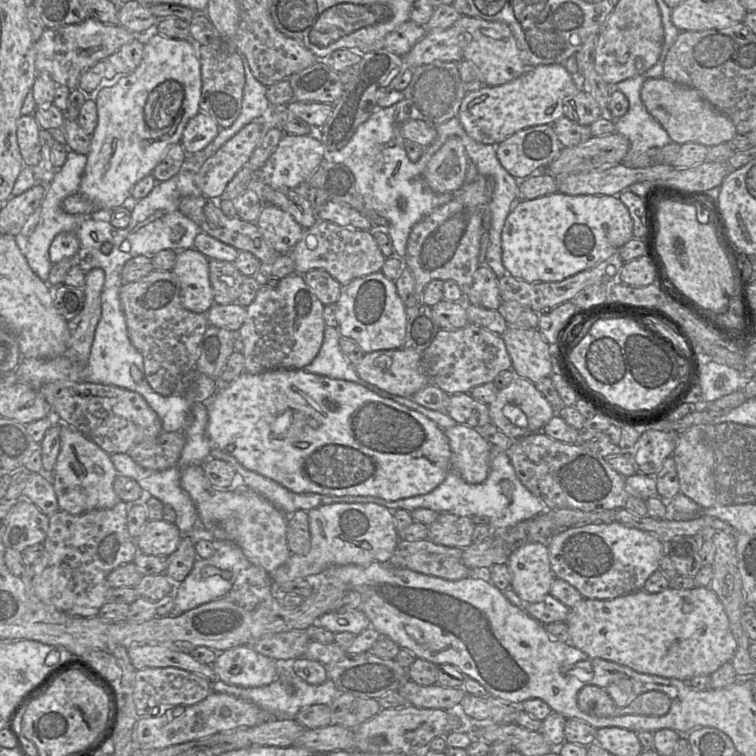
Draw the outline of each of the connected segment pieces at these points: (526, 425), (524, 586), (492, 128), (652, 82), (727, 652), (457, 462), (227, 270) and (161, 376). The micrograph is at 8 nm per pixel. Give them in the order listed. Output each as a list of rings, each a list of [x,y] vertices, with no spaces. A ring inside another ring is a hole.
[[[515,377],[507,387],[499,391],[496,399],[489,405],[489,412],[491,423],[513,440],[542,431],[555,415],[555,410],[535,384],[523,377]]]
[[[524,541],[514,548],[507,561],[512,575],[512,589],[527,603],[542,601],[550,593],[550,588],[556,576],[549,559],[546,541]]]
[[[563,64],[538,65],[519,77],[498,86],[483,86],[467,92],[458,118],[469,137],[477,142],[499,145],[516,132],[537,125],[551,124],[564,116],[564,102],[581,87]]]
[[[649,78],[641,88],[641,100],[663,126],[672,142],[699,143],[707,147],[727,143],[737,135],[733,122],[712,106],[696,89],[664,78]]]
[[[669,587],[659,593],[638,590],[608,600],[583,598],[570,608],[565,622],[570,643],[589,656],[627,666],[639,673],[683,681],[710,676],[720,666],[731,662],[737,647],[724,607],[710,587]]]
[[[457,424],[445,430],[451,450],[451,470],[456,471],[460,477],[468,484],[481,484],[489,474],[492,445],[485,440],[475,428]]]
[[[209,259],[209,280],[214,303],[221,305],[236,303],[243,279],[244,275],[233,262]]]
[[[154,270],[136,282],[124,283],[120,288],[119,297],[130,342],[143,357],[147,382],[156,393],[162,396],[183,395],[187,388],[187,377],[195,370],[200,343],[209,326],[207,312],[194,313],[184,308],[180,282],[172,271]]]

